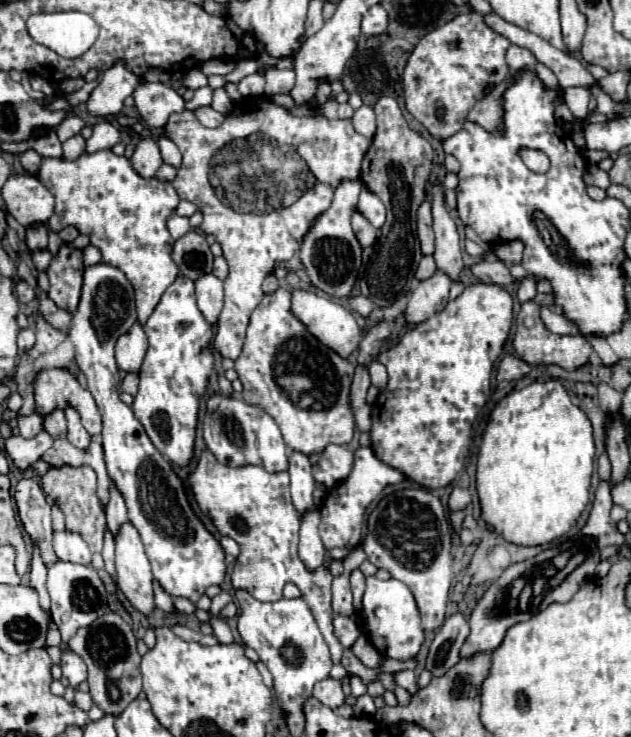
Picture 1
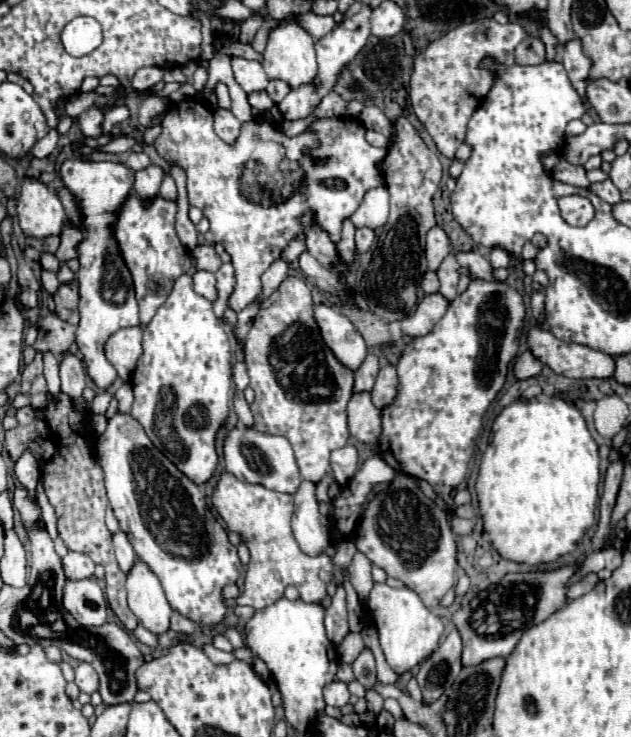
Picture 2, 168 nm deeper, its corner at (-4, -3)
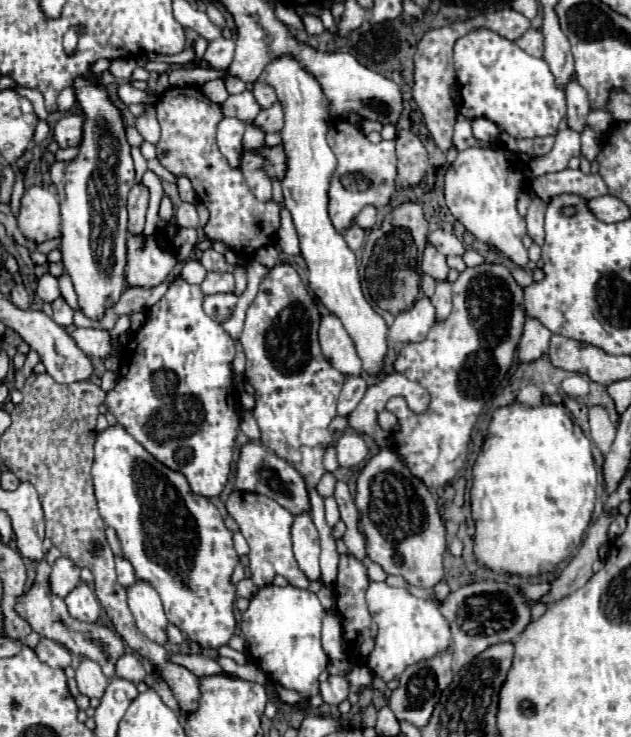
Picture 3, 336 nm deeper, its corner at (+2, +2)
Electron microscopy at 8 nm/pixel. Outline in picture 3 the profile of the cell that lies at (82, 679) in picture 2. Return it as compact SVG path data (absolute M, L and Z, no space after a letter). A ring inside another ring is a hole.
M84 659L76 669L76 681L78 681L80 693L88 697L98 697L98 699L104 695L108 687L108 677L104 677L100 665L96 665L96 661L90 661L90 659Z

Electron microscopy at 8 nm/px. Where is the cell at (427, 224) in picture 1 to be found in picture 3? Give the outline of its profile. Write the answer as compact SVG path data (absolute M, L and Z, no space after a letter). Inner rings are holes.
M428 245L426 251L424 251L424 257L422 257L422 273L434 277L434 281L446 281L446 277L448 277L446 257L442 253L438 253L432 245Z

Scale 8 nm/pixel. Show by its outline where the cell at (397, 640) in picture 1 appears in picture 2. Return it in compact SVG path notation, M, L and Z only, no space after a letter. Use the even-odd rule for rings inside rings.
M376 584L370 592L368 608L374 616L384 656L398 674L404 674L404 672L416 668L424 658L428 658L436 650L438 640L444 632L444 624L434 612L430 612L424 606L424 602L420 600L420 596L414 590L410 590L406 586L392 588L388 584Z

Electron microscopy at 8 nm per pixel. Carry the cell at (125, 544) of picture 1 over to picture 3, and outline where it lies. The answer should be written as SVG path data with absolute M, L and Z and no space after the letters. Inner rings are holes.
M144 581L134 583L128 589L128 607L136 619L136 627L154 643L164 645L166 639L166 627L168 619L162 609L160 595L156 589Z

